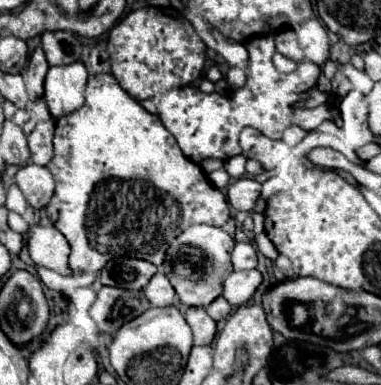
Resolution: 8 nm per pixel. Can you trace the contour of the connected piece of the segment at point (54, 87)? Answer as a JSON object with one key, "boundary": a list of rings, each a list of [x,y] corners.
{"boundary":[[[83,61],[49,67],[43,95],[53,117],[63,117],[67,113],[73,113],[85,103],[87,77],[89,73]]]}

